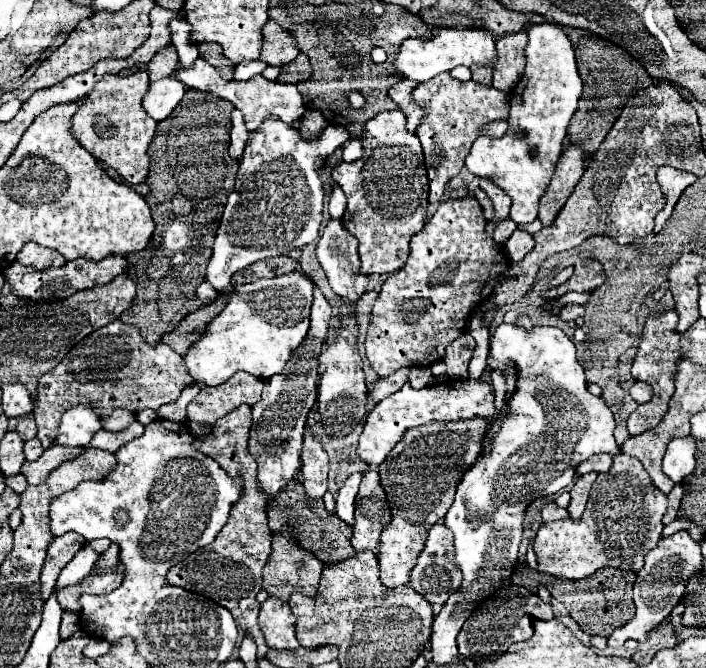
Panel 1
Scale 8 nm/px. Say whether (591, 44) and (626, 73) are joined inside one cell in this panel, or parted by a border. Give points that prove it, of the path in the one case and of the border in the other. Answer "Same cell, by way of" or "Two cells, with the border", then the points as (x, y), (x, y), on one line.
Same cell, by way of (611, 62)

